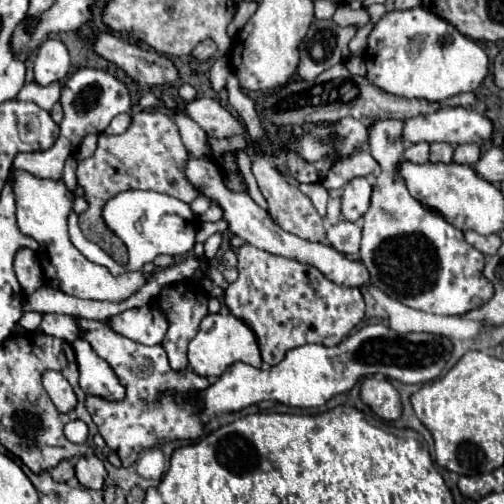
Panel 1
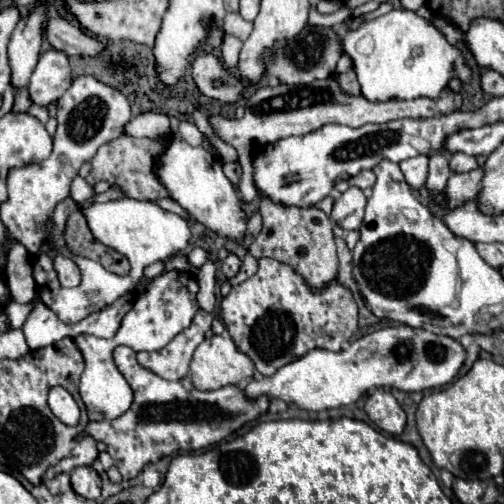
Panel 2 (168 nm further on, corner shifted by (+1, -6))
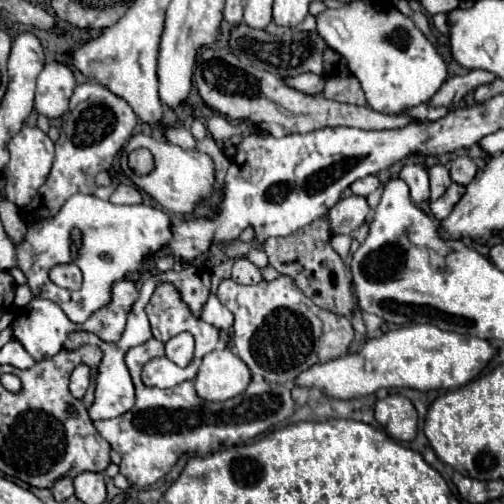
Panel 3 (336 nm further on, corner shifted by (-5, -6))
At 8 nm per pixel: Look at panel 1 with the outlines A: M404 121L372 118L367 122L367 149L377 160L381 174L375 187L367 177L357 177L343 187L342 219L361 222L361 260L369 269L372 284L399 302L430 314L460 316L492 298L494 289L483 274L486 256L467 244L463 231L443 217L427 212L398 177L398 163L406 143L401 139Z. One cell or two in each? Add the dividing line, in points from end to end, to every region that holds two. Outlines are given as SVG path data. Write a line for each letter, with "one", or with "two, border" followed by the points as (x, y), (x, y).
A: two, border (374, 187), (372, 189), (370, 205), (361, 217), (361, 221)

